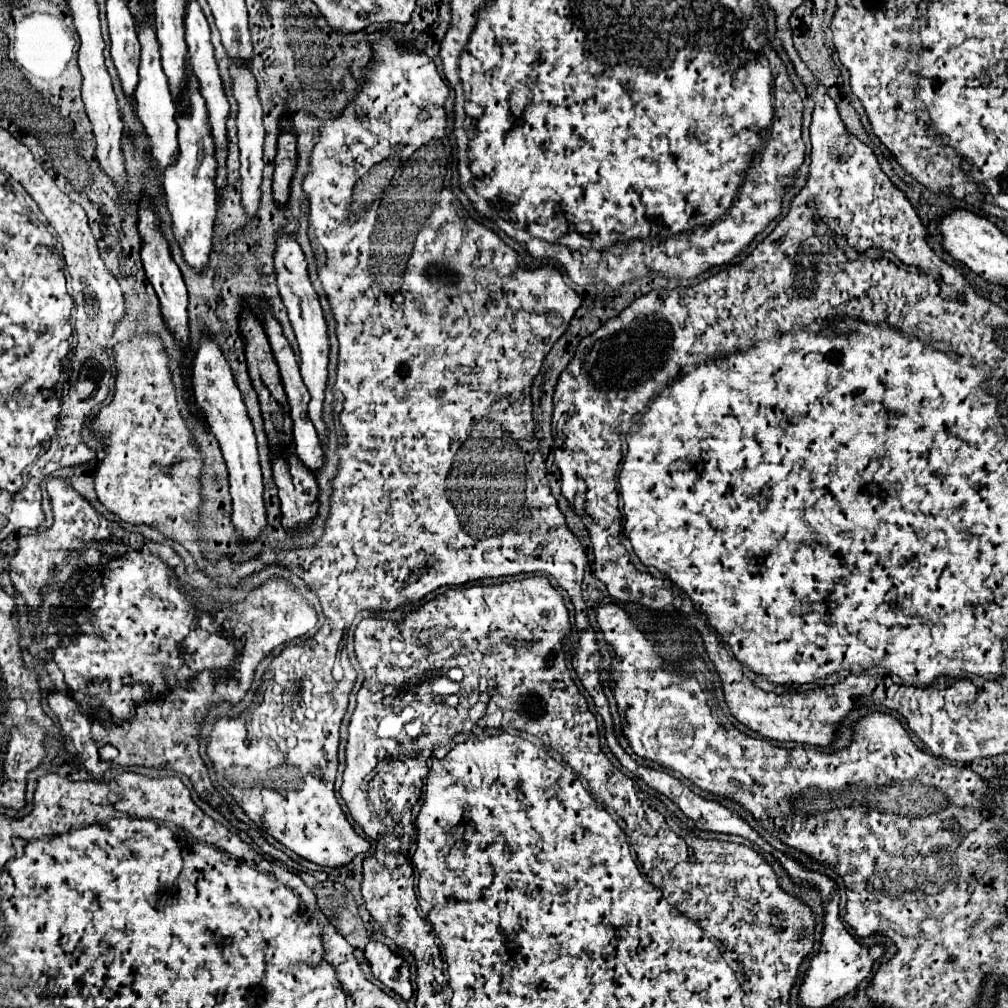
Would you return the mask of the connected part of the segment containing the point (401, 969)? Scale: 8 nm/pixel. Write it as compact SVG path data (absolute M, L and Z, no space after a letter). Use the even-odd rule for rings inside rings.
M370 939L370 943L364 949L366 959L372 965L372 973L378 981L382 981L386 987L390 987L394 993L398 993L404 1001L412 997L412 985L410 985L410 965L396 955L388 945Z

